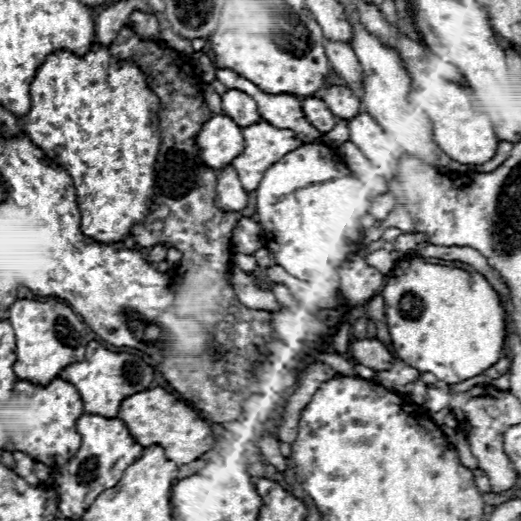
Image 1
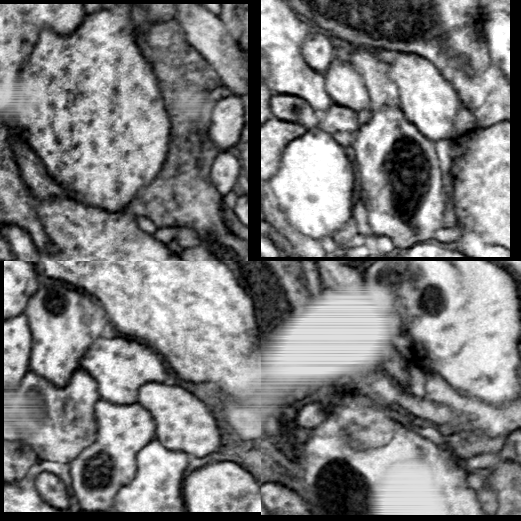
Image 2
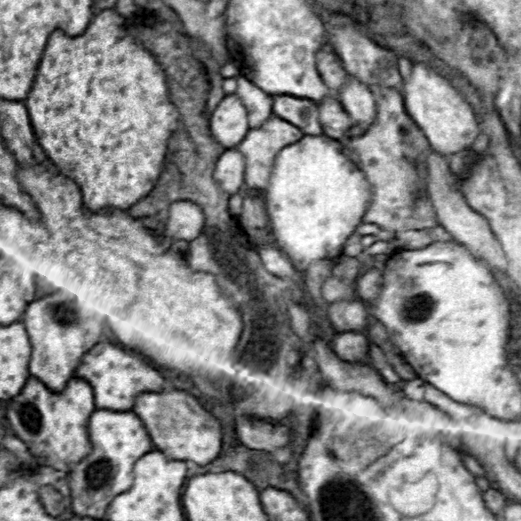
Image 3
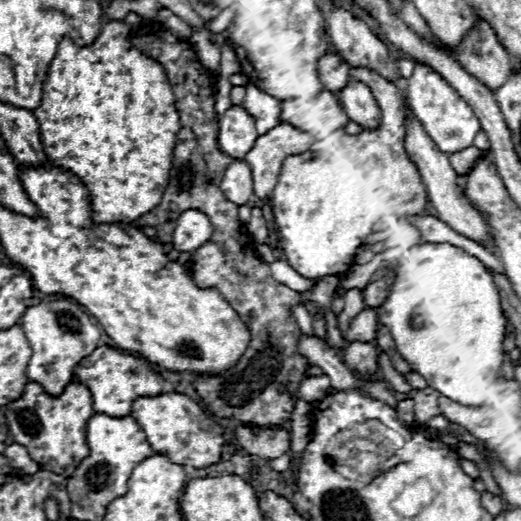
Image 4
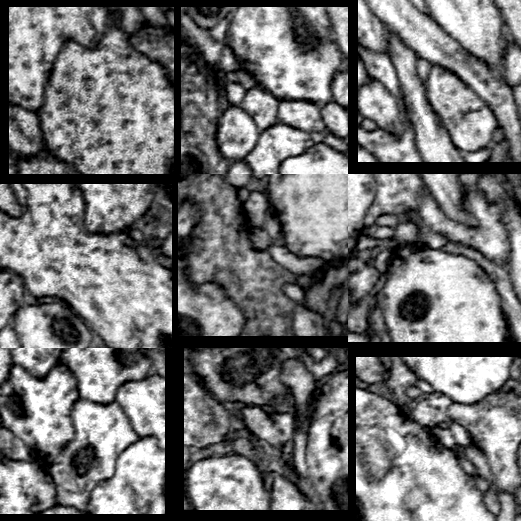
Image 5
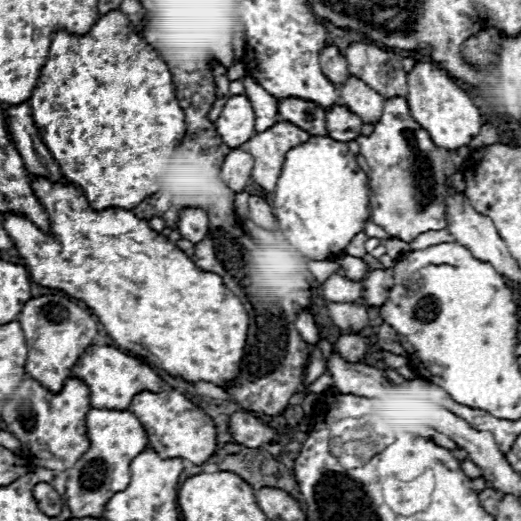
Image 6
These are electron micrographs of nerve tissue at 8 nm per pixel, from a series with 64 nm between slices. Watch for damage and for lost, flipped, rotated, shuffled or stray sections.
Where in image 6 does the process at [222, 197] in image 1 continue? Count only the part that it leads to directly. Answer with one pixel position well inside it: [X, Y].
[236, 170]

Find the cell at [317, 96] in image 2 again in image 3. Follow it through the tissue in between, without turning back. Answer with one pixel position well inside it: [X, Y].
[275, 34]

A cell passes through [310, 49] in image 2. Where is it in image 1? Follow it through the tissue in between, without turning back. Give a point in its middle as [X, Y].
[341, 101]

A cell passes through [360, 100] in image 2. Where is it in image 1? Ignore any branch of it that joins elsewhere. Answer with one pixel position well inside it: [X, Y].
[366, 132]

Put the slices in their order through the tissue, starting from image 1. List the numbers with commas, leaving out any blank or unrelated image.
1, 5, 4, 3, 6, 2

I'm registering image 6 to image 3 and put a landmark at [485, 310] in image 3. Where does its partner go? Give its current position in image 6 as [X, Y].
[490, 312]

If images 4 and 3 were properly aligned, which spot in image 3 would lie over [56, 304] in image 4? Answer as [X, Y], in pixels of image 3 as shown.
[58, 296]

